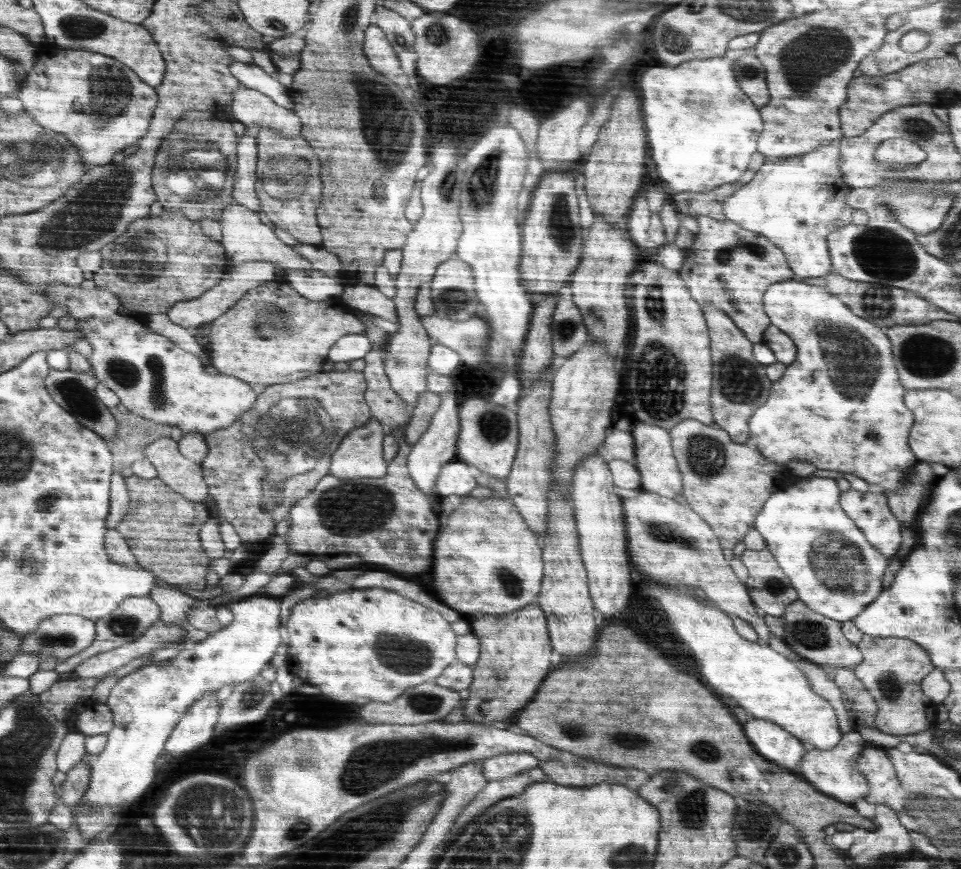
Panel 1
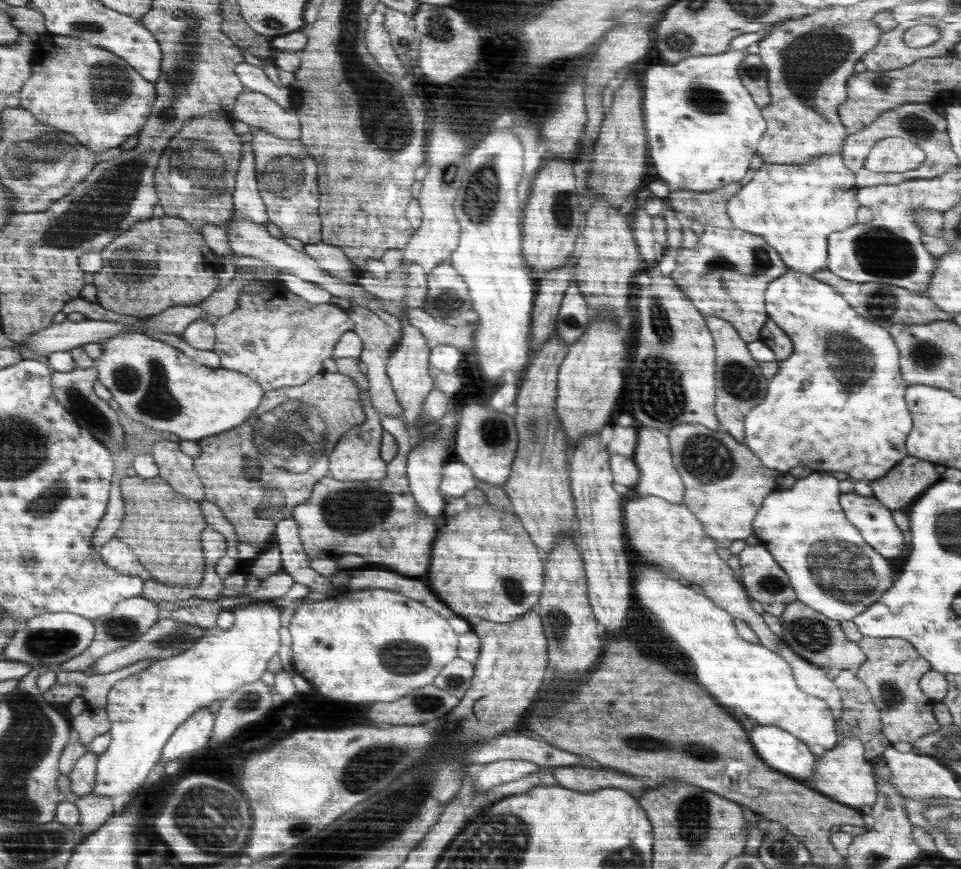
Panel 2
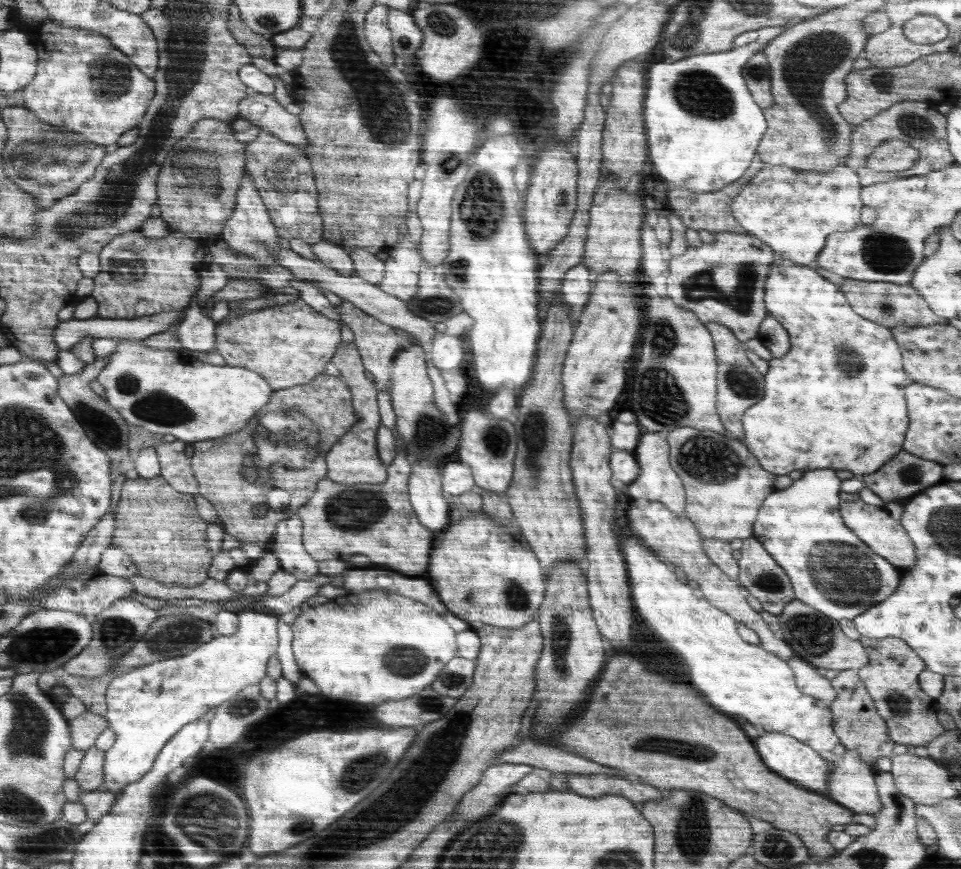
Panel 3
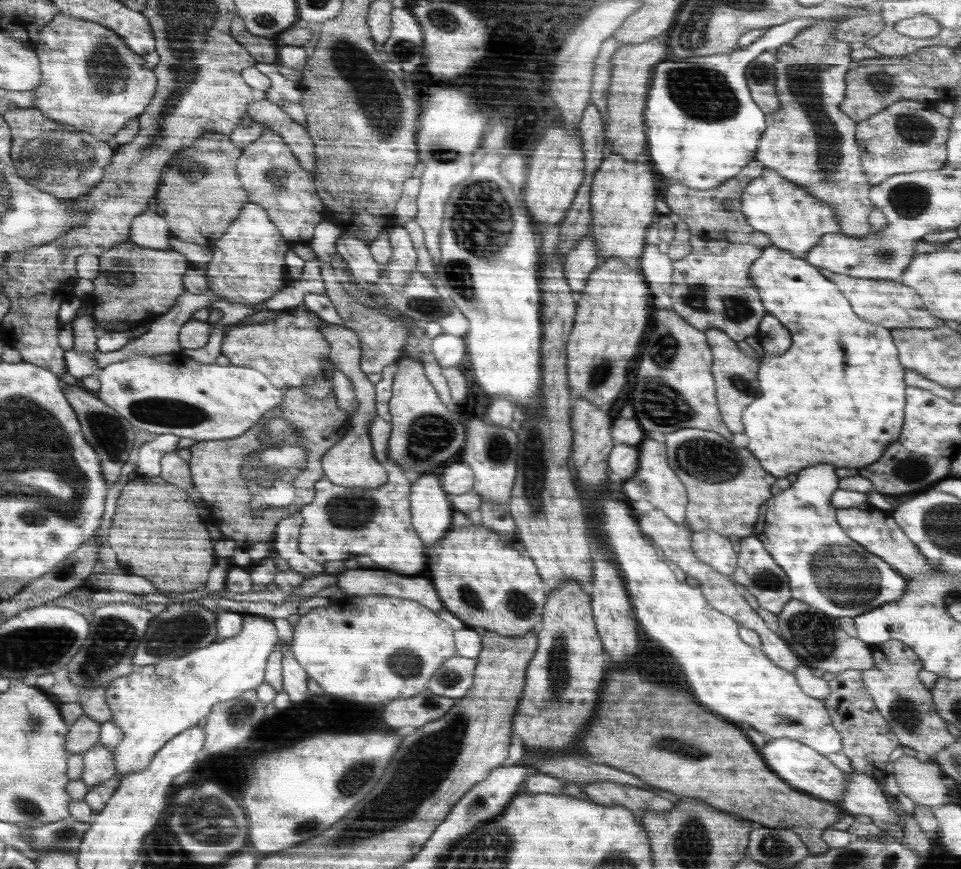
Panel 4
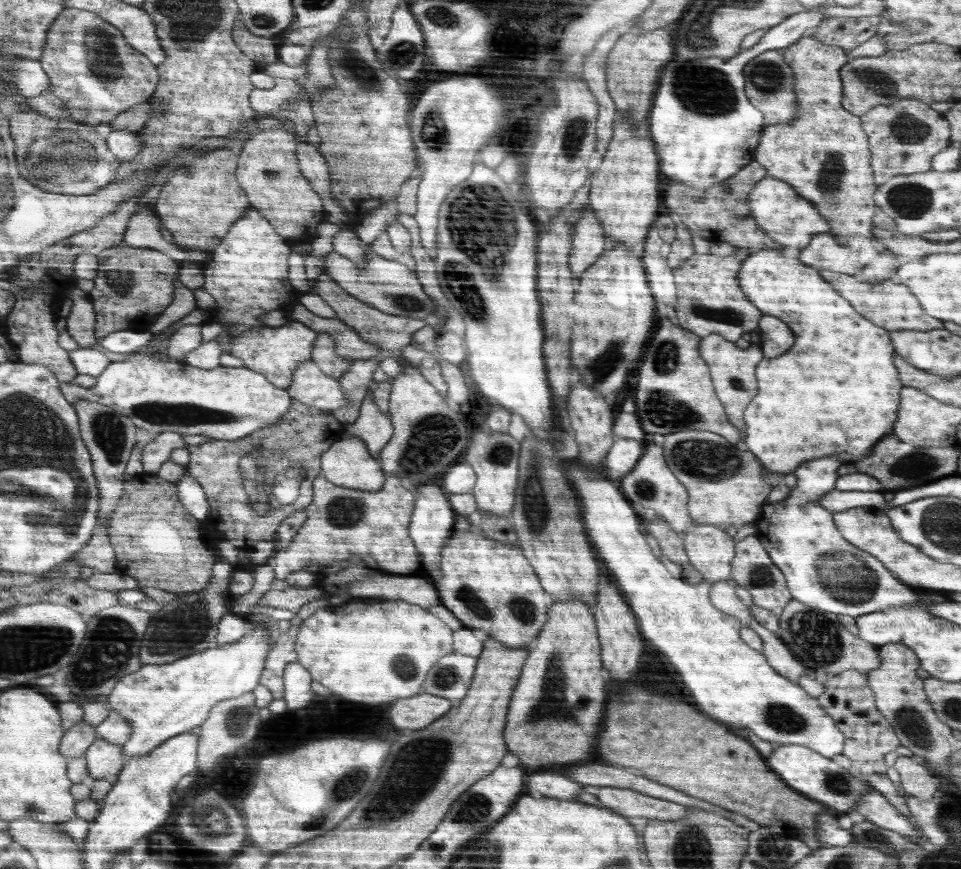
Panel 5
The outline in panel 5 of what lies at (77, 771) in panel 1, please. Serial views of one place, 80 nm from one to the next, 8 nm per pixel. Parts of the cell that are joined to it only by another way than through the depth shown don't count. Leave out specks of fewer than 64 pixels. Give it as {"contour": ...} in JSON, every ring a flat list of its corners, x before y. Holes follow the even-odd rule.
{"contour":[[96,739,84,753,90,781,98,779,115,779,126,765,122,746,112,744,104,739]]}

